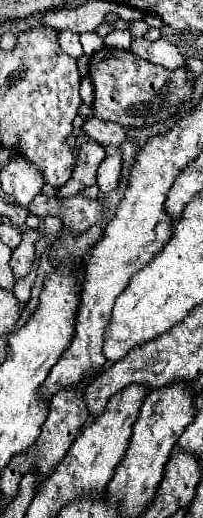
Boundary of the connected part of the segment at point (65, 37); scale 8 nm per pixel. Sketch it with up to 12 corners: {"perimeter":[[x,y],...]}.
{"perimeter":[[64,30],[58,40],[64,52],[80,58],[82,44],[76,32]]}

